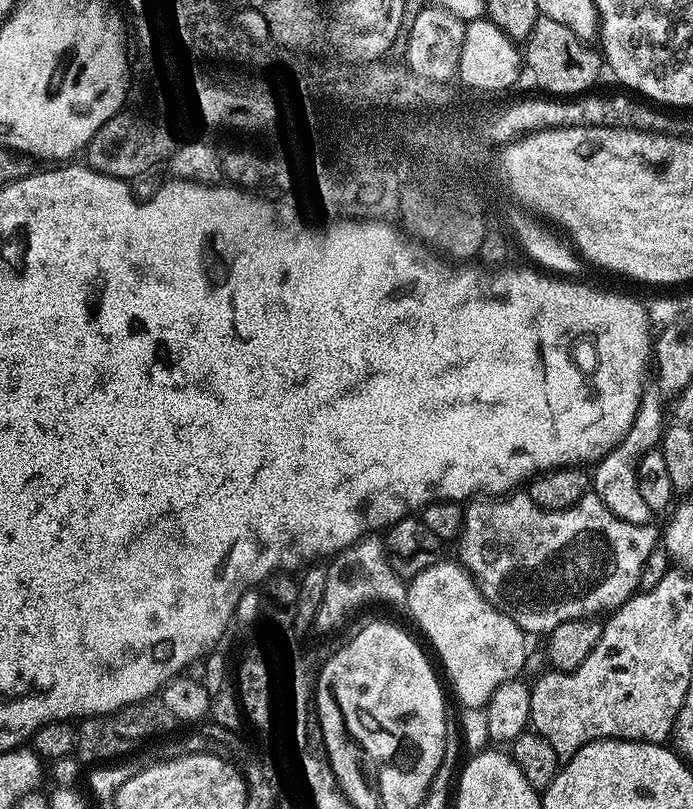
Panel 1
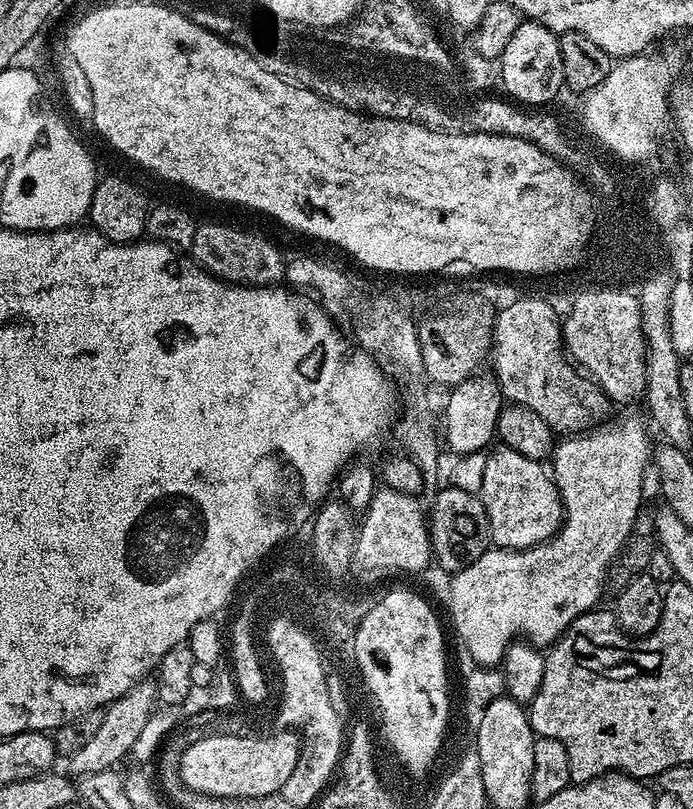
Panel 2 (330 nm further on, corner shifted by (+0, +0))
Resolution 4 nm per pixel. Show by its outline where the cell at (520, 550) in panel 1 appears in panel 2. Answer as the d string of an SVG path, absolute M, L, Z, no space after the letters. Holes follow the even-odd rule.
M507 446L499 447L488 452L479 492L488 515L491 543L498 548L533 548L559 533L562 527L560 494L541 461L526 458Z

